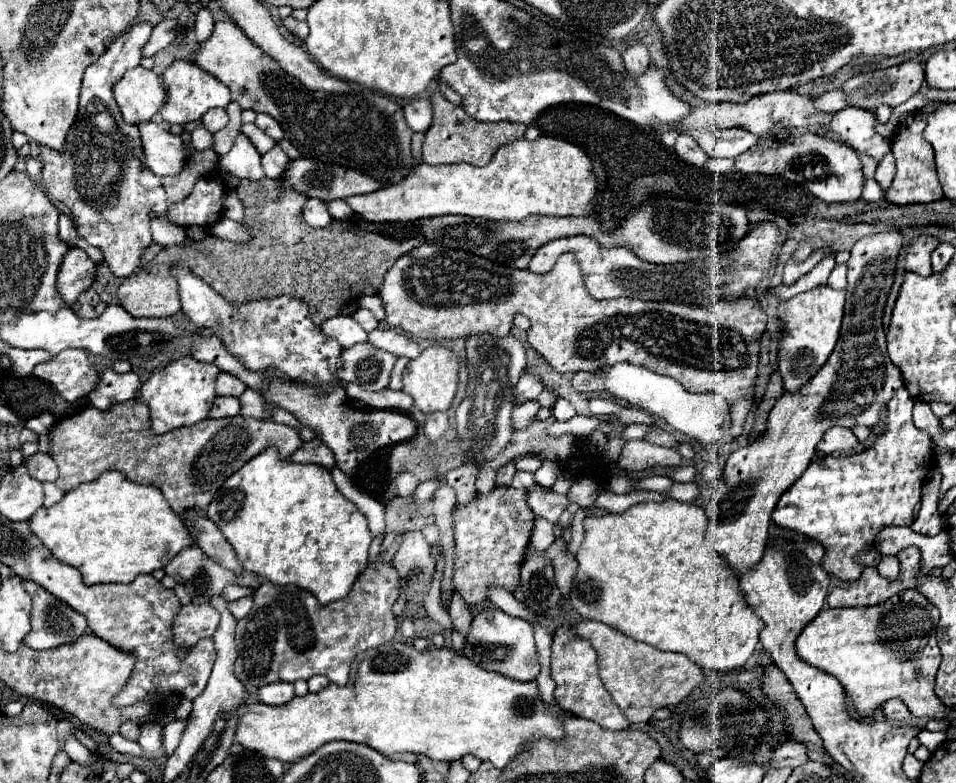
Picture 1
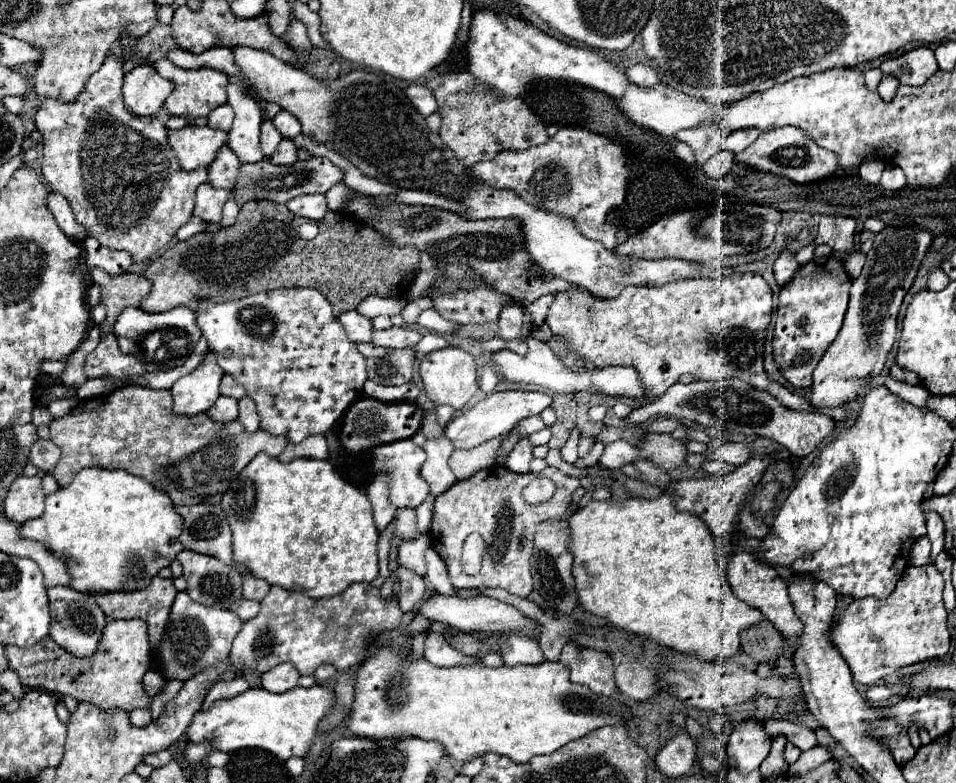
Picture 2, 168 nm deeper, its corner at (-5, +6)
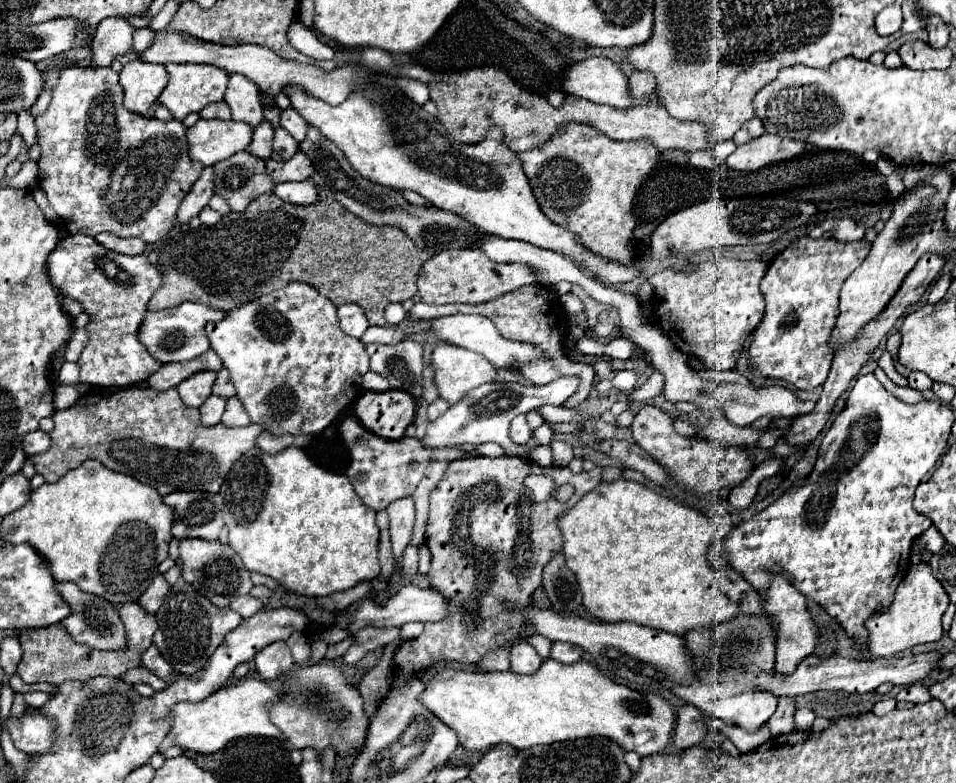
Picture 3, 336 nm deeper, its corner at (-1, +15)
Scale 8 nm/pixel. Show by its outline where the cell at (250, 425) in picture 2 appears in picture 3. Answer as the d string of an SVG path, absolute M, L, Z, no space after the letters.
M237 397L227 399L227 409L225 409L225 413L223 413L221 423L223 423L223 425L227 425L227 427L251 425L251 419L249 419L247 411L245 411L245 409L243 409L243 405L237 401Z

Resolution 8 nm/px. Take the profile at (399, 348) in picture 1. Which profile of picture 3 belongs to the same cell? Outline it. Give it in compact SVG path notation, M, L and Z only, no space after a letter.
M369 327L363 337L361 343L381 343L381 345L397 345L399 341L403 341L405 335L399 327Z

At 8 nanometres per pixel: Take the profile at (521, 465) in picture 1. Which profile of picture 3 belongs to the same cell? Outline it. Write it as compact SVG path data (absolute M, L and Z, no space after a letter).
M543 423L537 431L533 431L533 437L541 443L541 445L549 445L551 437L553 437L553 429L549 427L549 423Z

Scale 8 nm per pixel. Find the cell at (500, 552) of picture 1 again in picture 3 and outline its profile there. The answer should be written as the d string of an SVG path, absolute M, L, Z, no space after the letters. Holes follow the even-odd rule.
M469 457L469 459L455 459L449 463L443 479L439 481L439 485L431 491L431 509L429 509L429 525L427 525L427 533L425 533L425 543L427 547L431 549L431 555L433 555L433 561L431 561L431 569L427 573L429 577L429 587L435 587L437 593L443 593L443 597L447 597L447 603L449 603L449 615L447 615L447 621L437 621L437 623L425 623L425 629L419 637L415 639L409 639L409 641L403 641L397 651L395 651L395 657L393 657L393 679L397 681L397 677L401 677L403 681L411 681L411 677L419 677L425 669L429 669L431 665L439 663L439 661L457 661L457 663L479 663L487 653L499 649L499 647L509 647L519 643L521 639L525 639L525 627L527 627L527 621L523 621L523 613L519 617L515 617L515 613L507 615L503 613L501 609L501 603L503 599L505 601L519 601L521 605L531 605L533 603L533 593L535 589L541 585L541 575L543 575L543 567L547 565L547 561L551 557L555 557L557 553L561 553L561 547L563 547L563 537L561 537L561 531L557 527L557 515L565 513L567 509L571 509L585 493L593 491L599 483L603 481L603 467L593 467L591 471L583 471L583 473L571 473L569 467L539 467L539 465L533 465L533 461L529 459L521 459L521 457L499 457L499 459L491 459L491 457ZM529 475L547 475L553 479L555 487L563 485L563 483L571 483L575 487L575 495L567 501L567 503L561 503L557 501L553 495L547 497L543 503L537 503L533 501L533 497L529 495L527 487L525 487L525 477Z

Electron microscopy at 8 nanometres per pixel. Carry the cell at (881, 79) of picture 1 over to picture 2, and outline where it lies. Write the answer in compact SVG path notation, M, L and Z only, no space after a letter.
M915 48L901 58L887 58L881 62L883 74L895 74L899 78L899 84L907 86L921 86L931 74L935 74L937 62L931 48Z

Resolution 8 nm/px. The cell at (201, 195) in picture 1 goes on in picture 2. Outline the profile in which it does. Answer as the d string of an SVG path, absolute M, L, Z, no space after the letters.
M209 182L201 184L197 188L197 202L193 208L193 216L203 218L205 222L221 222L221 210L227 196L229 196L227 190L219 190Z

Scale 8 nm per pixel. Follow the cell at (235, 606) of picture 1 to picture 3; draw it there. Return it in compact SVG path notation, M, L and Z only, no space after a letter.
M243 595L243 597L237 597L233 603L231 603L231 609L233 611L237 611L237 613L241 613L245 619L247 617L251 617L251 615L255 615L257 611L261 611L261 601L259 599L255 599L255 597L251 597L251 595Z

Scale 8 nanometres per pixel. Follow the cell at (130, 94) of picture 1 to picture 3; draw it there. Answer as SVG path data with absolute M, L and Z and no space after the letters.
M141 59L129 61L119 75L119 83L125 91L123 105L133 113L147 115L167 81L169 75L163 65L145 63Z

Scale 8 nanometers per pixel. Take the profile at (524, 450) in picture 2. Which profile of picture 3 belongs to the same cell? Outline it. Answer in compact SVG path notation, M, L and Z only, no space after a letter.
M519 415L517 419L513 419L513 423L511 423L511 439L515 441L515 443L527 443L529 441L529 437L531 437L531 429L529 429L529 425L527 425L527 419L525 419L525 415Z

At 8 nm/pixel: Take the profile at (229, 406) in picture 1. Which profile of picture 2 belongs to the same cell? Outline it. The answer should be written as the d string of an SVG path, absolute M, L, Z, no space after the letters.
M219 396L207 414L209 414L209 418L213 418L217 422L231 422L237 418L237 400Z

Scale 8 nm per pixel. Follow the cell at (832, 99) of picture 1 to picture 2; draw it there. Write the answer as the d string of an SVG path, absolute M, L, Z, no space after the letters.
M871 68L871 70L865 72L865 86L867 86L867 90L873 92L879 86L879 82L881 82L881 70L879 68Z

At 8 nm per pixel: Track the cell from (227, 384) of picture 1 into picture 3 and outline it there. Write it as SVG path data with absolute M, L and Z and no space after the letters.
M221 369L217 373L217 379L215 379L215 385L213 385L213 393L223 397L223 399L229 399L235 395L235 387L231 385L231 379L229 379L229 373L227 369Z

